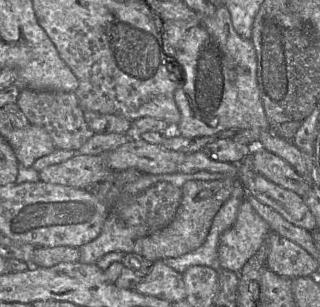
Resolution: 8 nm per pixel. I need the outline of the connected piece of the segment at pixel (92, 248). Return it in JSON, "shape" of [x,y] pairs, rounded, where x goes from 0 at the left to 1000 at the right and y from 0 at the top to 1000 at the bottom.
{"shape":[[[366,664],[338,691],[309,765],[278,792],[247,805],[247,853],[300,860],[325,831],[344,821],[416,821],[419,782],[413,762],[366,697]]]}

